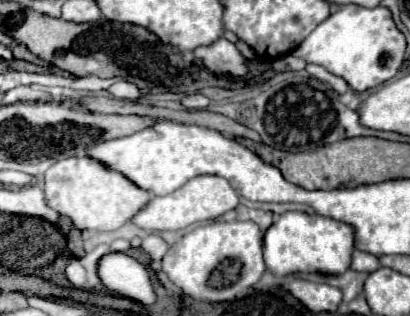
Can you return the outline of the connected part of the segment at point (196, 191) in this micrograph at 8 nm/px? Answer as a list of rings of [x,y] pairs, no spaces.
[[[195,176],[189,180],[183,188],[167,194],[167,196],[155,196],[147,202],[145,208],[141,208],[131,222],[147,232],[163,232],[163,230],[181,230],[197,222],[213,220],[229,210],[233,210],[239,204],[237,192],[229,186],[229,182],[221,176]]]

